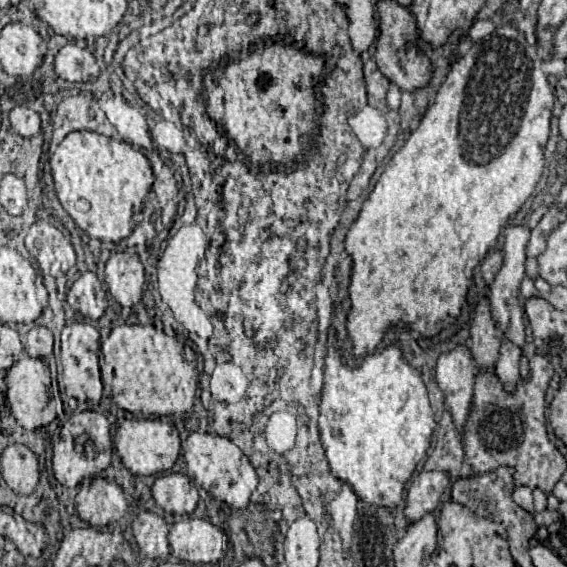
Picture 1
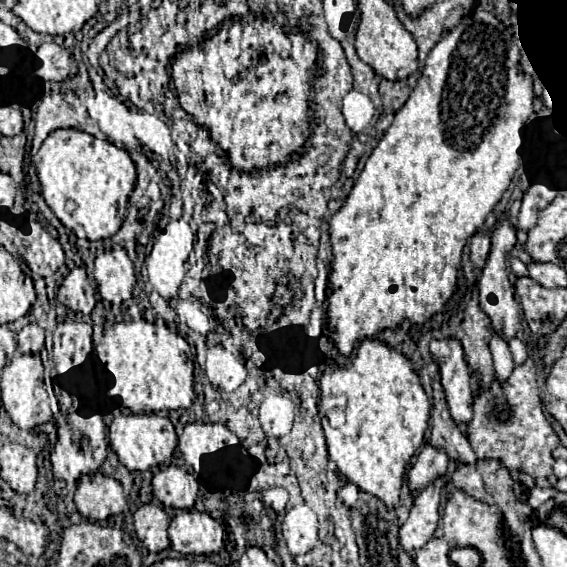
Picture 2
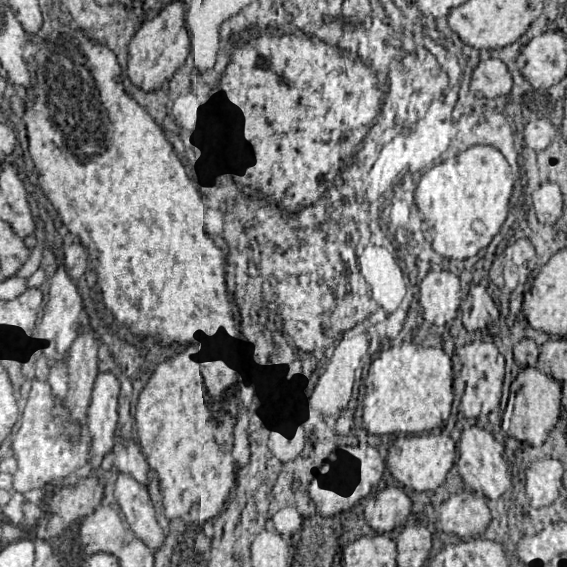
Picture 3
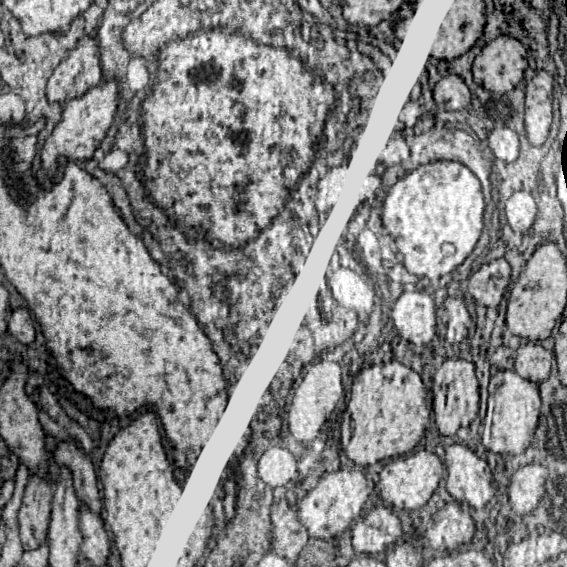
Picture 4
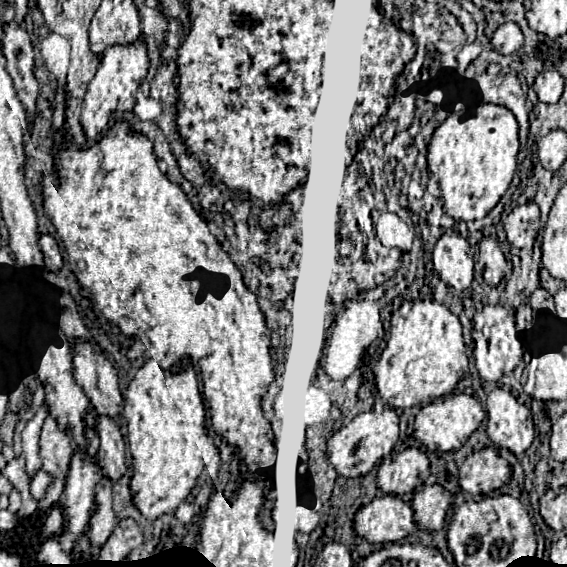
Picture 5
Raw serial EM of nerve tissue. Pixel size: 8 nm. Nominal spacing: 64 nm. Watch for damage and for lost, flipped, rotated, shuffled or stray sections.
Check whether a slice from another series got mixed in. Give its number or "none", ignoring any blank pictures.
none

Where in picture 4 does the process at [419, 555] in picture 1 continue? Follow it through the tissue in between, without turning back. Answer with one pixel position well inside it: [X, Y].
[94, 544]

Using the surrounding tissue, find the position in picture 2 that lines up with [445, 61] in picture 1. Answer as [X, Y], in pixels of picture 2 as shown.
[424, 42]

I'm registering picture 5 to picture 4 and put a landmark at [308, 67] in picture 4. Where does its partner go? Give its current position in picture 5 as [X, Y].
[385, 20]

